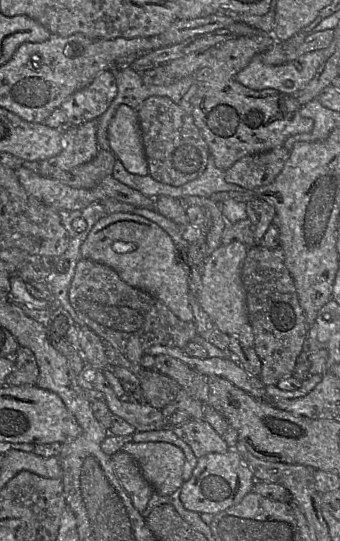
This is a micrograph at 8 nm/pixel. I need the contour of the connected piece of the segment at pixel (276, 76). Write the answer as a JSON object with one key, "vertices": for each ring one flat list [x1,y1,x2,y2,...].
{"vertices":[[315,50,302,54,294,61,267,65,262,61,262,54,256,54,235,76,235,80,253,90,270,88,282,94,293,94,314,77,324,57,324,50]]}

